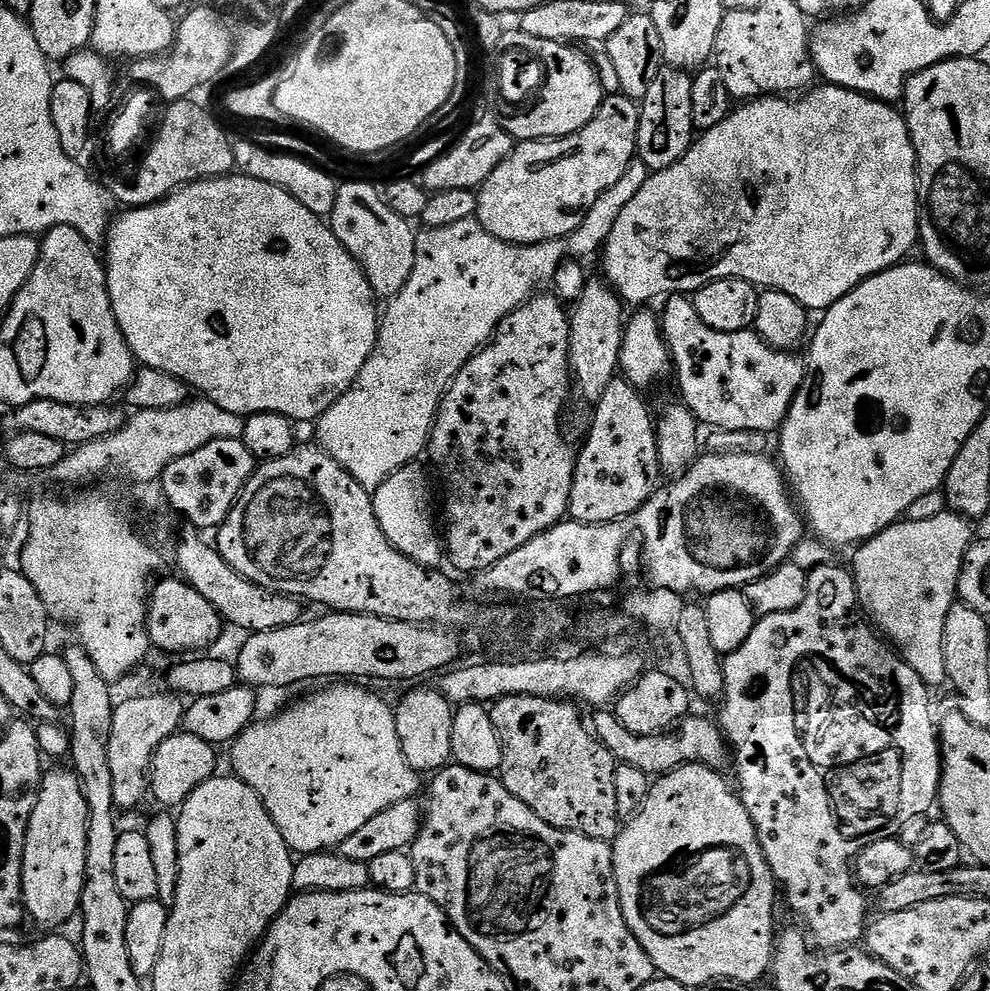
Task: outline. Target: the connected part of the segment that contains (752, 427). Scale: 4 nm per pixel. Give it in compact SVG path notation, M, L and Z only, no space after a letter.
M677 294L667 301L662 314L662 331L668 351L672 354L674 380L680 383L683 403L687 404L692 415L701 425L721 428L724 432L772 432L775 433L784 423L786 414L804 381L805 361L796 354L772 354L760 356L760 352L739 335L731 332L715 332L698 318L691 299Z

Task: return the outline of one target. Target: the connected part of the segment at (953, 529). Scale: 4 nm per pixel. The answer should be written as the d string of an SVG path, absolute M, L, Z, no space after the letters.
M947 510L934 518L925 518L923 522L904 518L891 524L874 538L865 540L855 549L856 557L853 558L852 564L850 563L850 571L856 580L856 599L859 607L866 616L868 611L867 619L879 629L883 639L932 690L948 684L946 658L942 658L942 630L946 628L946 614L958 600L964 556L974 543L972 528L973 525L964 517Z

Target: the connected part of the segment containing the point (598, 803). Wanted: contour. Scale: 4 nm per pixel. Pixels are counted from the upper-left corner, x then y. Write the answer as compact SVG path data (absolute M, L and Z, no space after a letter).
M507 696L491 705L492 721L498 730L498 742L502 742L502 762L498 778L518 798L526 802L542 822L563 832L577 832L595 840L617 839L622 827L618 814L618 797L614 794L614 774L618 763L615 756L602 746L591 727L584 725L581 709L573 701L551 700L537 696Z

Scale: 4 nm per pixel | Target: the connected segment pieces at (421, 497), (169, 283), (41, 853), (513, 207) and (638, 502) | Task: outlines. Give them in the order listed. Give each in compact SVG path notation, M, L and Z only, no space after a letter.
M413 462L394 473L380 488L372 492L372 505L388 541L406 558L418 562L424 568L436 570L441 567L440 560L442 564L446 552L442 547L437 517L436 520L432 517L432 492L428 489L428 476L420 466Z
M229 174L215 180L195 180L171 196L165 196L157 204L122 212L113 219L112 227L108 230L106 271L110 306L137 365L144 364L140 366L173 376L180 383L188 385L189 389L196 391L197 388L210 403L239 418L273 412L293 422L316 422L326 414L326 410L330 410L330 406L338 402L340 396L350 391L362 366L366 366L380 332L382 316L378 308L376 312L378 297L356 259L340 245L331 227L302 206L302 202L273 184L243 174Z
M65 768L44 773L34 814L30 814L22 858L24 911L48 928L44 930L63 929L60 927L79 913L86 878L88 807L75 771Z
M619 94L609 95L604 103L594 114L594 118L580 132L574 133L572 136L563 136L560 140L533 140L531 142L520 142L513 147L508 159L503 160L499 166L490 174L490 178L485 184L480 185L478 195L476 197L476 214L474 219L480 223L485 231L494 239L500 240L502 243L515 246L527 246L530 244L544 244L547 240L563 240L566 236L578 230L578 226L584 220L584 213L591 212L597 207L596 204L624 175L628 172L632 160L637 159L636 139L638 138L638 130L640 129L640 108L631 100L627 100L625 96Z
M617 378L606 386L606 394L594 405L592 425L584 440L584 449L576 457L576 473L570 490L568 516L580 524L612 524L615 520L626 520L648 501L662 484L660 455L656 441L656 425L653 413L648 413L640 398L641 393L627 380Z

